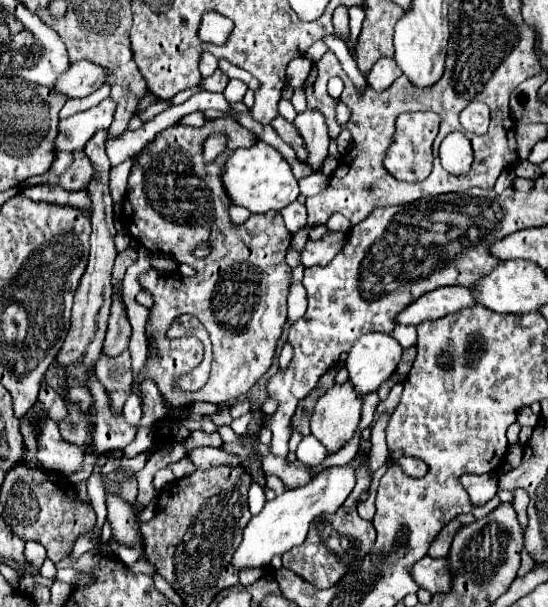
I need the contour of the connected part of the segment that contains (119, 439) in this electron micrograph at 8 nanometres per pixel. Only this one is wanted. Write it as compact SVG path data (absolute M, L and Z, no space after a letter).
M90 377L88 383L94 403L96 403L96 427L92 437L92 449L96 453L108 451L108 449L124 449L134 441L136 429L132 425L126 425L124 417L112 417L108 411L108 395L104 387L96 381L96 377Z

